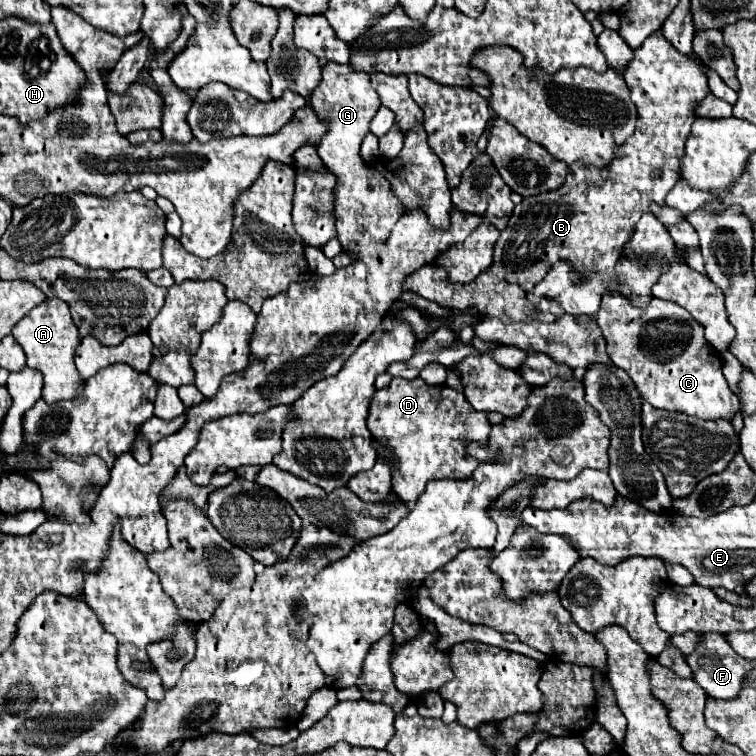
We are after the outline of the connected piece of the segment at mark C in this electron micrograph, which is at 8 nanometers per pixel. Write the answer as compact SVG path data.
M605 292L601 298L601 308L597 312L597 324L607 340L613 364L623 368L631 376L641 398L651 406L671 412L683 412L703 420L733 420L733 416L739 412L739 398L731 392L721 372L721 354L717 354L713 346L709 346L703 336L703 326L685 308L661 298L653 298L647 308L637 308L621 292Z

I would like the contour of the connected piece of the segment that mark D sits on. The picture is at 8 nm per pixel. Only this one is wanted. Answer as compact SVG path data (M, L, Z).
M393 378L385 390L375 390L367 428L373 438L381 438L381 442L393 446L393 452L397 454L397 462L389 464L395 470L393 492L407 504L415 504L429 480L467 478L477 462L465 458L465 442L485 442L489 436L489 420L485 412L469 406L465 396L449 386L429 386L421 378Z

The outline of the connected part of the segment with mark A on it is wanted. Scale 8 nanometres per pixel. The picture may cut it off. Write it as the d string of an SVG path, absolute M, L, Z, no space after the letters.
M47 298L39 306L35 306L25 318L21 318L13 328L15 340L23 346L27 364L31 368L37 368L43 372L45 386L43 386L43 398L45 402L53 404L59 400L69 400L77 390L81 390L81 378L73 364L75 348L79 346L79 332L71 320L69 306L59 298Z

